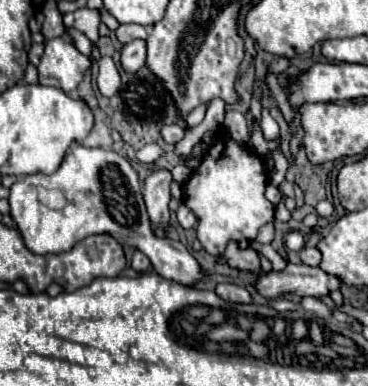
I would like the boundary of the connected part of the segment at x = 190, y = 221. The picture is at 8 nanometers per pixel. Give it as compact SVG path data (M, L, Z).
M182 203L180 207L178 207L178 223L184 227L184 229L190 229L190 227L194 227L196 225L196 217L194 217L194 213Z

